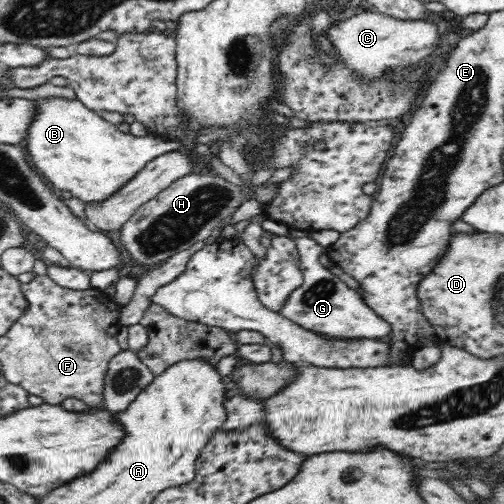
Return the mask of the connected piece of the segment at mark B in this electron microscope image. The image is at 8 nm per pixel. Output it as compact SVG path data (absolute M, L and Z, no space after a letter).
M60 97L41 98L35 102L35 115L27 130L25 152L30 163L36 166L56 188L67 190L72 196L86 203L97 203L111 197L124 184L140 172L153 158L162 154L181 150L180 141L163 139L156 134L133 135L118 130L116 125L102 118L98 112L90 110L83 102Z

